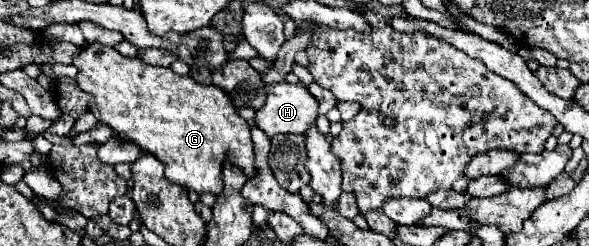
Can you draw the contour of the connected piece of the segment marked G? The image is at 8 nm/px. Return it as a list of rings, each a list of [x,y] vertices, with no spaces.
[[[88,44],[84,48],[80,48],[80,52],[74,56],[74,62],[72,62],[76,68],[78,68],[78,76],[76,76],[76,82],[78,82],[78,88],[88,92],[92,96],[90,100],[90,112],[104,124],[108,124],[122,140],[128,140],[128,142],[134,142],[136,146],[140,146],[142,152],[148,152],[152,156],[156,156],[164,166],[166,166],[166,178],[172,180],[174,184],[180,184],[184,188],[192,188],[196,190],[198,194],[202,192],[212,192],[212,194],[220,194],[222,192],[222,160],[224,156],[230,158],[232,164],[236,164],[238,168],[242,168],[246,172],[248,178],[254,176],[254,150],[252,150],[252,140],[250,140],[250,126],[246,124],[246,120],[242,120],[236,112],[236,108],[232,106],[232,102],[228,100],[228,96],[218,88],[218,86],[202,86],[198,82],[194,82],[190,76],[178,76],[174,74],[170,68],[160,68],[160,66],[150,66],[150,64],[142,64],[140,58],[124,58],[120,52],[116,52],[112,46],[104,46],[104,44]]]

